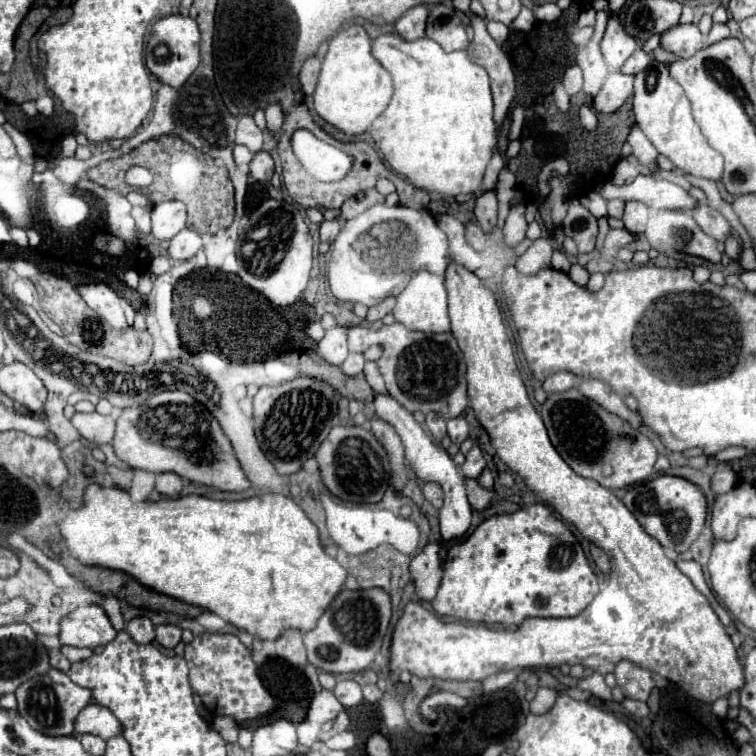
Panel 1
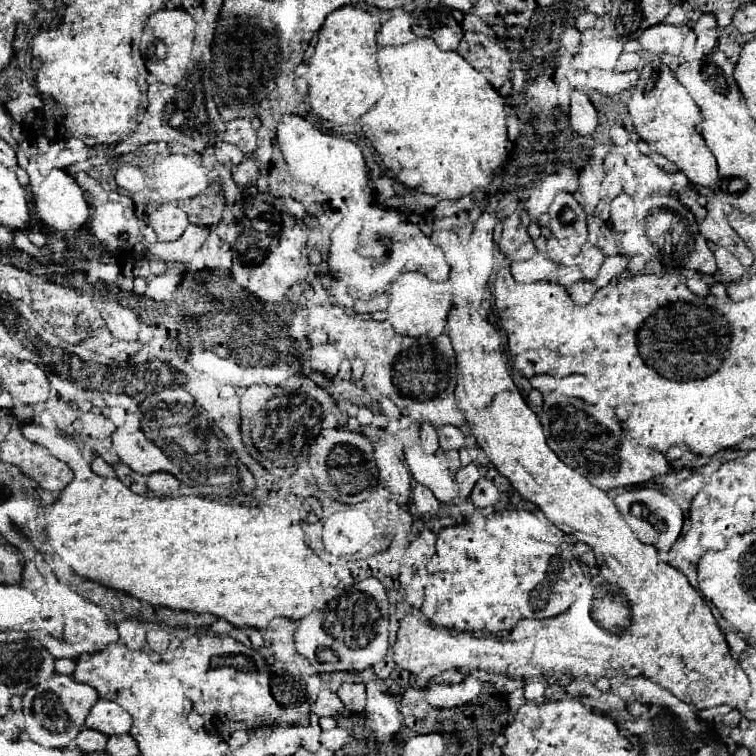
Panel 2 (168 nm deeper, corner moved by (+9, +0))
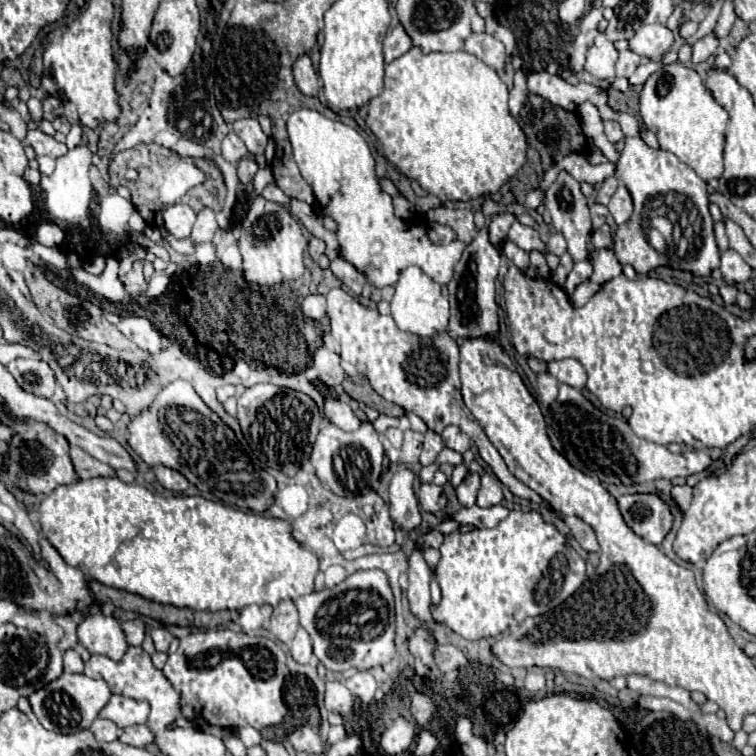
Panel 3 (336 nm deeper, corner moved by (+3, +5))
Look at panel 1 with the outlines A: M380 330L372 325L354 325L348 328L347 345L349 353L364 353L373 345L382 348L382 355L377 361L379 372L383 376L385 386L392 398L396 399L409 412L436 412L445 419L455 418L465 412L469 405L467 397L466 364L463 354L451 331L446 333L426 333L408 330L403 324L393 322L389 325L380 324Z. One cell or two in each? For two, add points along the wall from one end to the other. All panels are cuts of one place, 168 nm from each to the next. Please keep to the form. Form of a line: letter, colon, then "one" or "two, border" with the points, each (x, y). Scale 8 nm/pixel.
A: one

